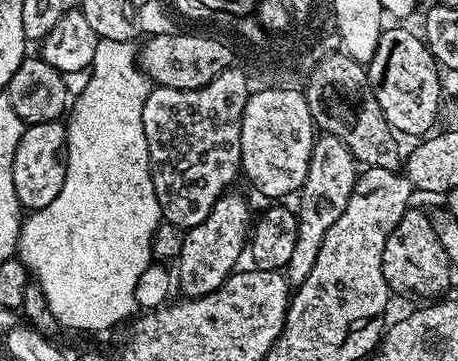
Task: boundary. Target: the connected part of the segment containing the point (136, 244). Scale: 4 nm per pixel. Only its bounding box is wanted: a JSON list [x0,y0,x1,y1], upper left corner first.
[18,38,162,333]

